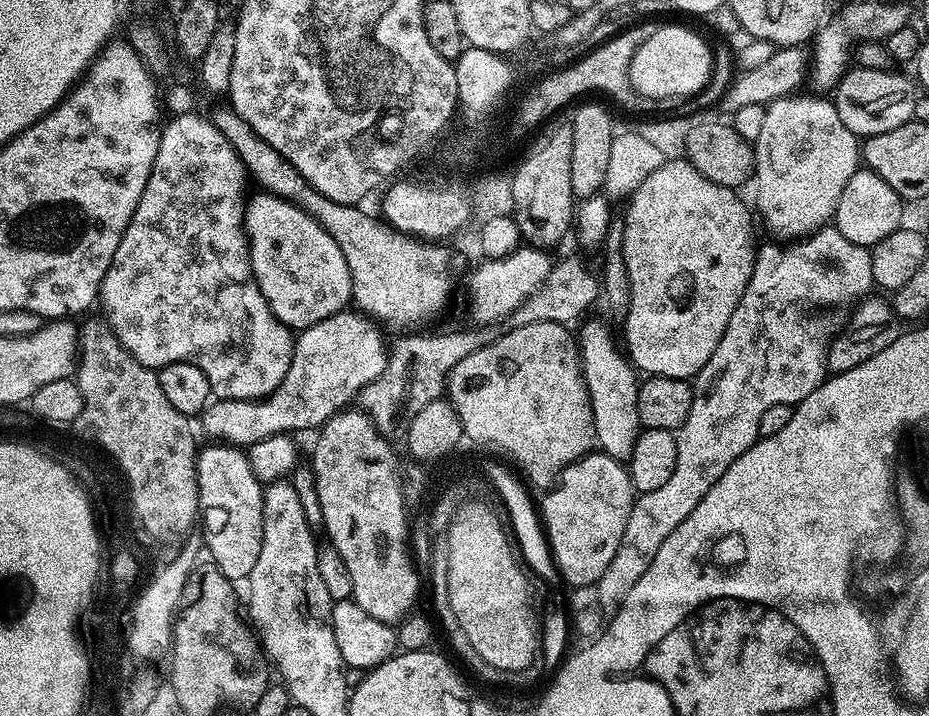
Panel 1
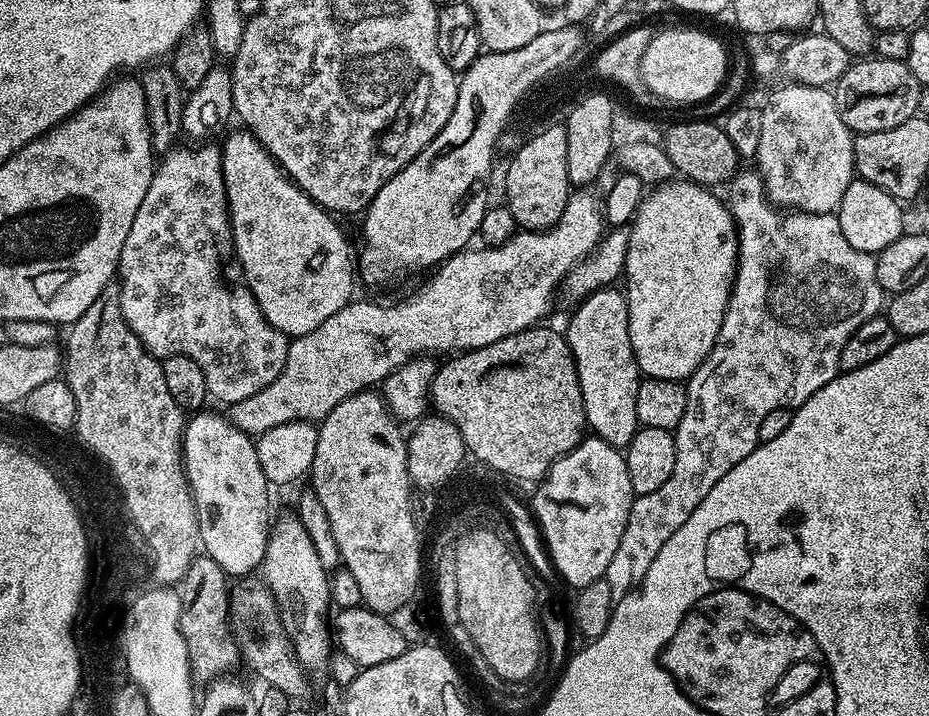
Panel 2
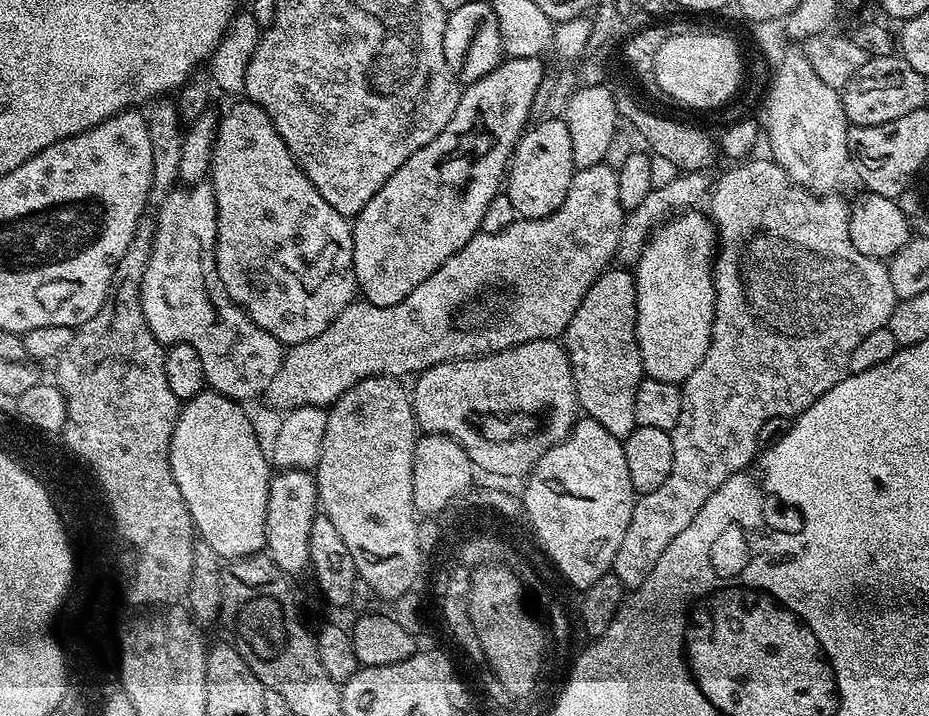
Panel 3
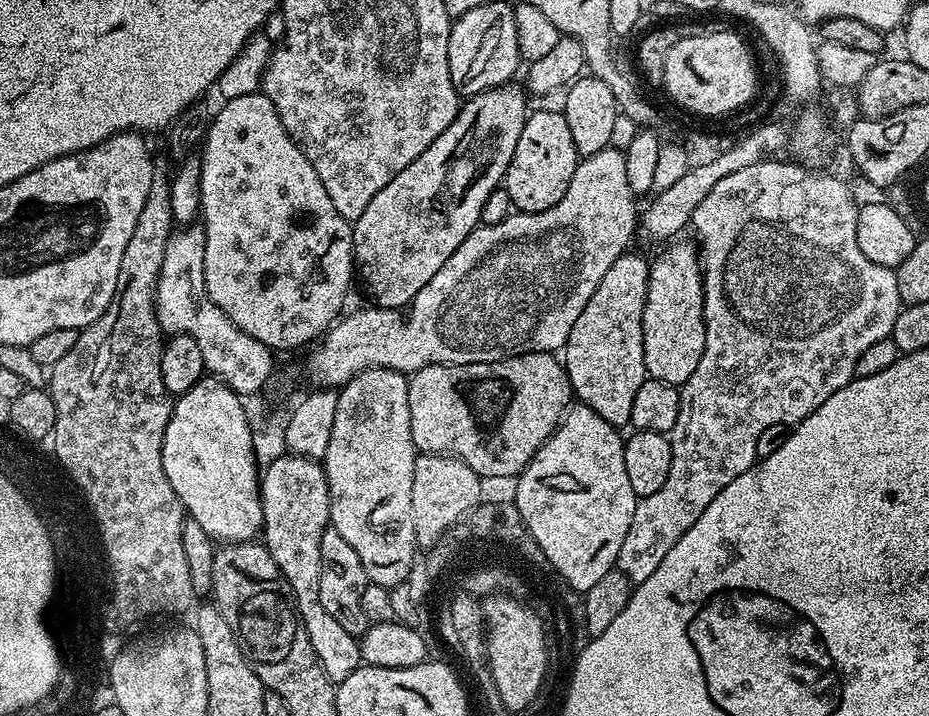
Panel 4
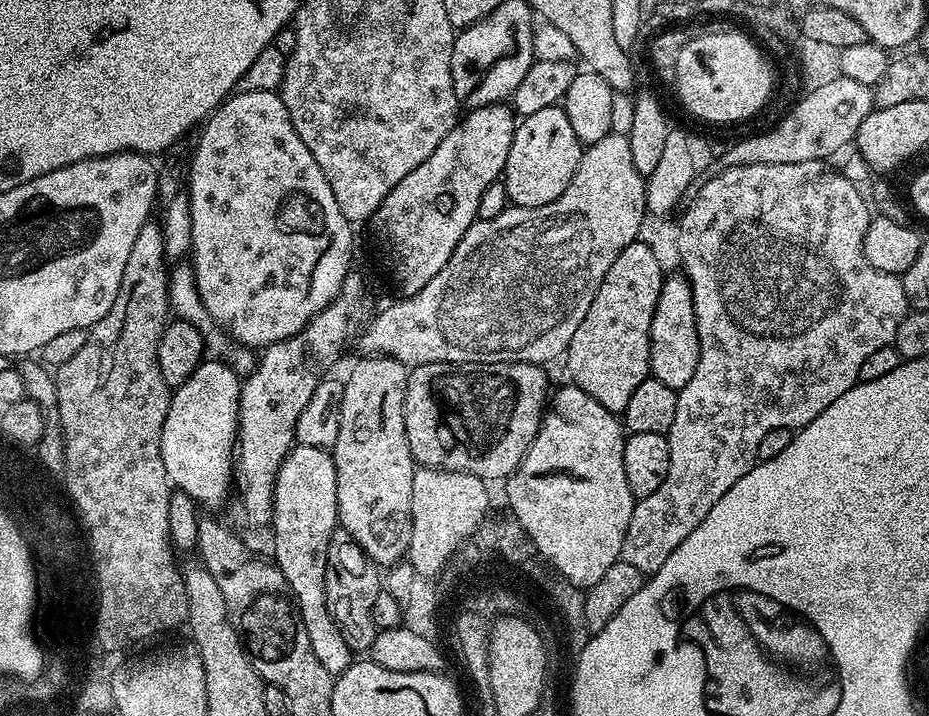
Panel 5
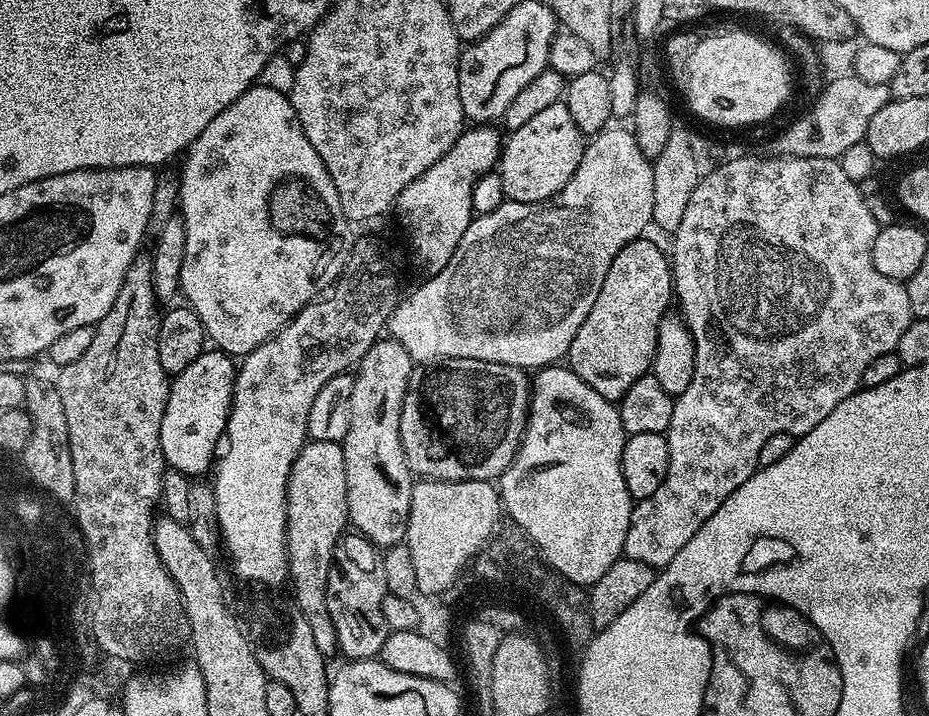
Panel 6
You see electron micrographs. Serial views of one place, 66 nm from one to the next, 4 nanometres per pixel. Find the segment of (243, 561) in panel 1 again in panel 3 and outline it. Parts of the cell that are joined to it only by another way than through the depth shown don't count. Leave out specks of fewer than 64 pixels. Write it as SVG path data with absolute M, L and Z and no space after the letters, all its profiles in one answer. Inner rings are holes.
M211 390L199 392L195 398L187 401L181 407L180 417L176 420L174 434L170 442L170 470L174 474L174 482L178 482L178 490L182 490L182 498L188 507L188 513L192 516L192 523L199 539L210 546L225 561L241 560L244 556L254 556L263 553L266 548L265 540L267 538L267 500L270 471L270 460L266 455L266 448L260 445L260 440L256 437L256 428L252 425L252 420L243 412L241 405L237 401L226 398L222 394Z

